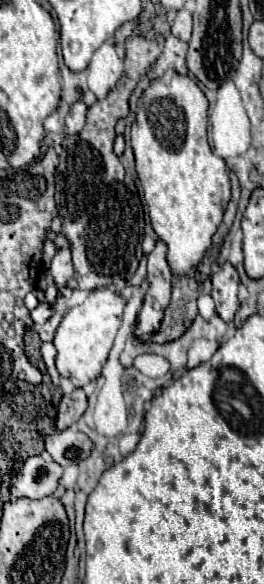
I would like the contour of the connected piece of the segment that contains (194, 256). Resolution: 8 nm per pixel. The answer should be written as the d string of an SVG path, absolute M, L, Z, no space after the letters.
M173 72L169 80L151 78L149 86L137 100L135 122L131 126L131 146L135 152L135 168L145 192L153 230L167 244L167 260L175 274L187 274L205 254L211 236L223 220L223 212L231 198L231 182L223 158L211 152L207 142L207 106L209 100L195 80L187 74Z

